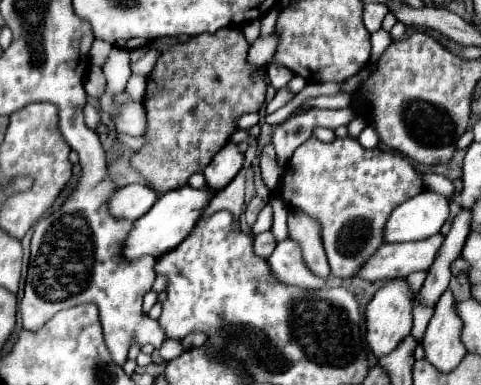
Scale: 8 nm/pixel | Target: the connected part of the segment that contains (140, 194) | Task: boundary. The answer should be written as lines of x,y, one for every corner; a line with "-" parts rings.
131,183
115,191
109,199
109,213
117,219
129,219
137,221
141,215
145,215
153,203
157,201
157,193
151,191
151,187
141,183

